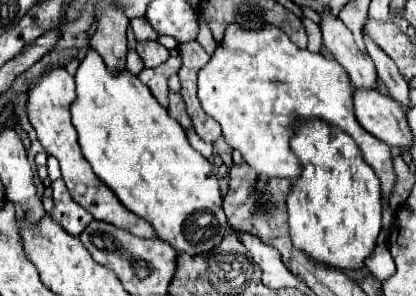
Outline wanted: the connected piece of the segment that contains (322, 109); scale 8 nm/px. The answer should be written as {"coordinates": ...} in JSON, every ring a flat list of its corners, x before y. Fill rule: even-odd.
{"coordinates":[[231,24,211,60,199,70,199,100,205,114,219,122,227,144,239,150,253,170,295,180,301,174,301,164,289,148,289,138,299,120,321,118,355,138,381,180,383,196,389,198,395,184,391,148,359,126,351,108,351,94,353,86,341,64,297,48,279,28,253,30]]}

